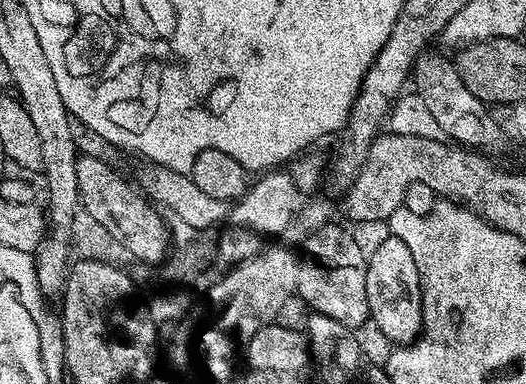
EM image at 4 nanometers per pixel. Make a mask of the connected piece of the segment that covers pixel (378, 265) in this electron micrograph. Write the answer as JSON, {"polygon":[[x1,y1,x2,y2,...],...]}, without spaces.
{"polygon":[[387,236,385,240,381,242,381,246,369,255,367,262,367,301,369,302,369,310,371,311,370,319,373,321,373,324,375,320,376,326,379,327,380,334,383,335,385,339,392,340,392,345,402,346,409,344,422,332,423,303,421,302,417,266,413,262,409,248,395,236]]}

